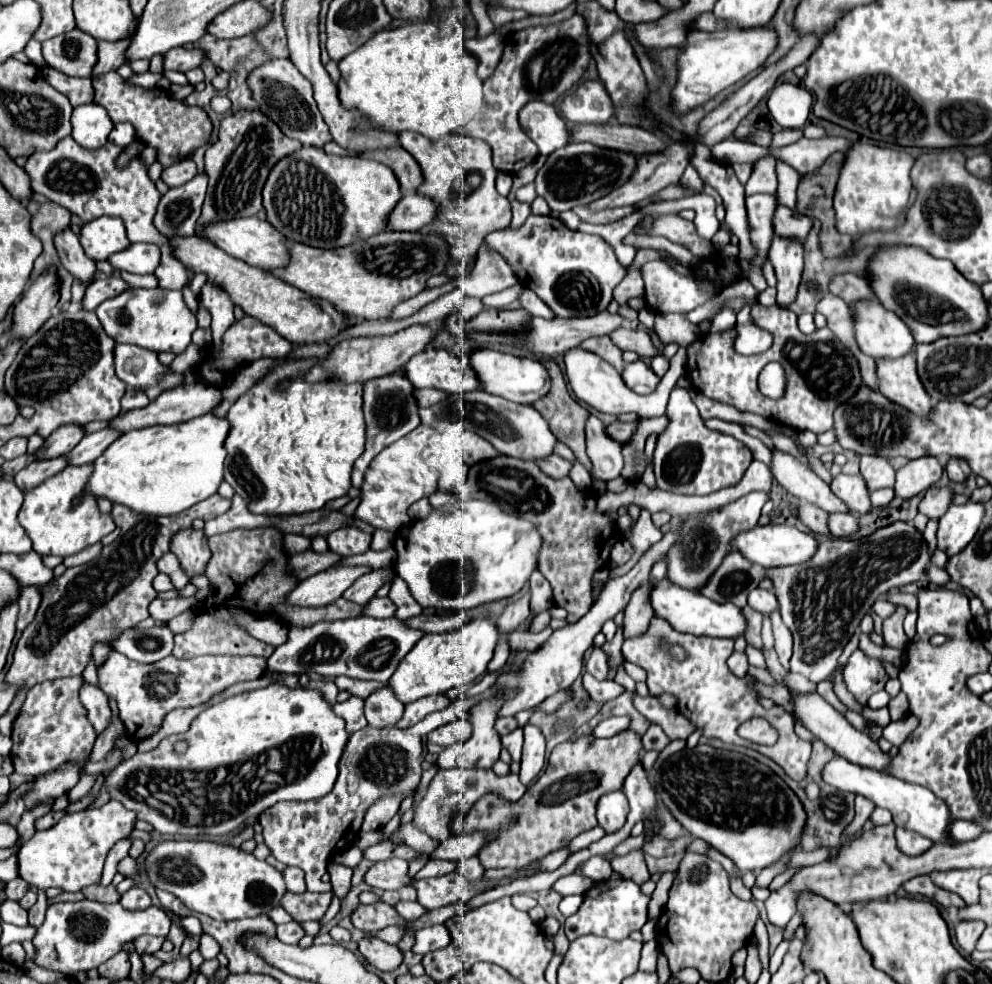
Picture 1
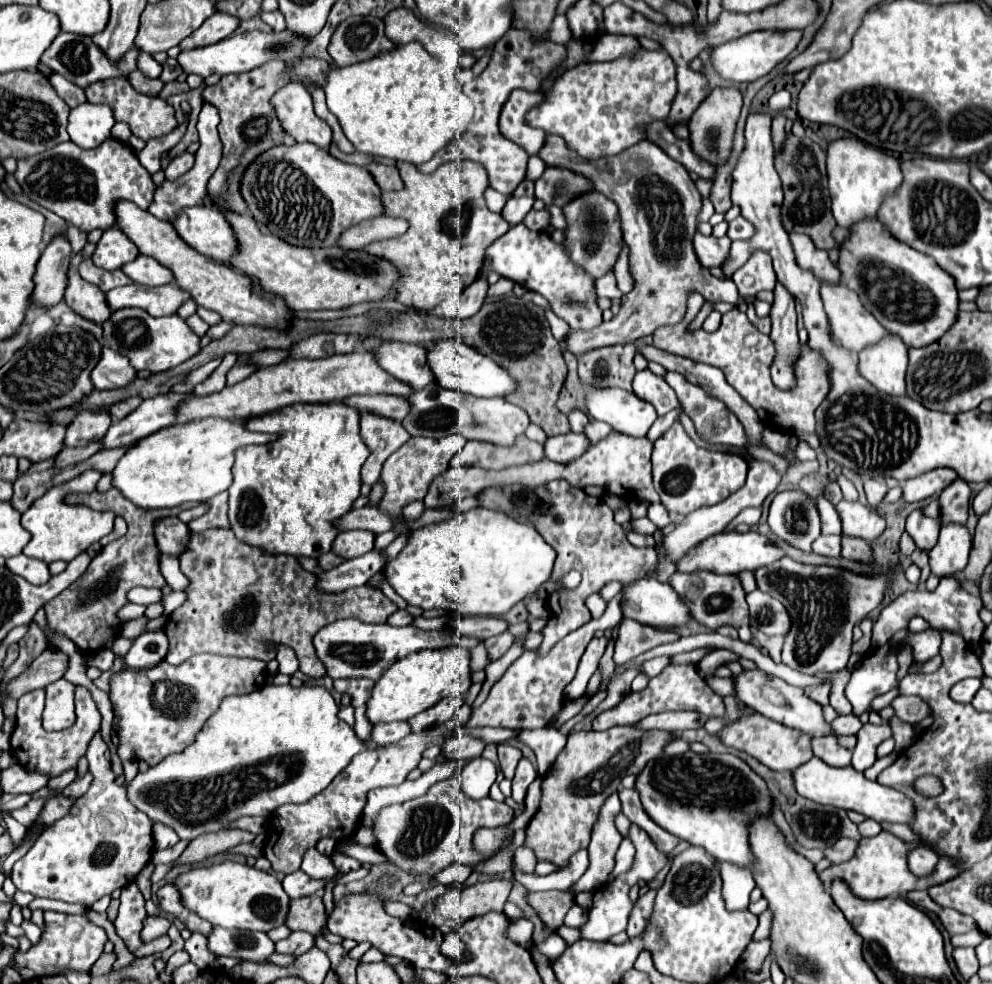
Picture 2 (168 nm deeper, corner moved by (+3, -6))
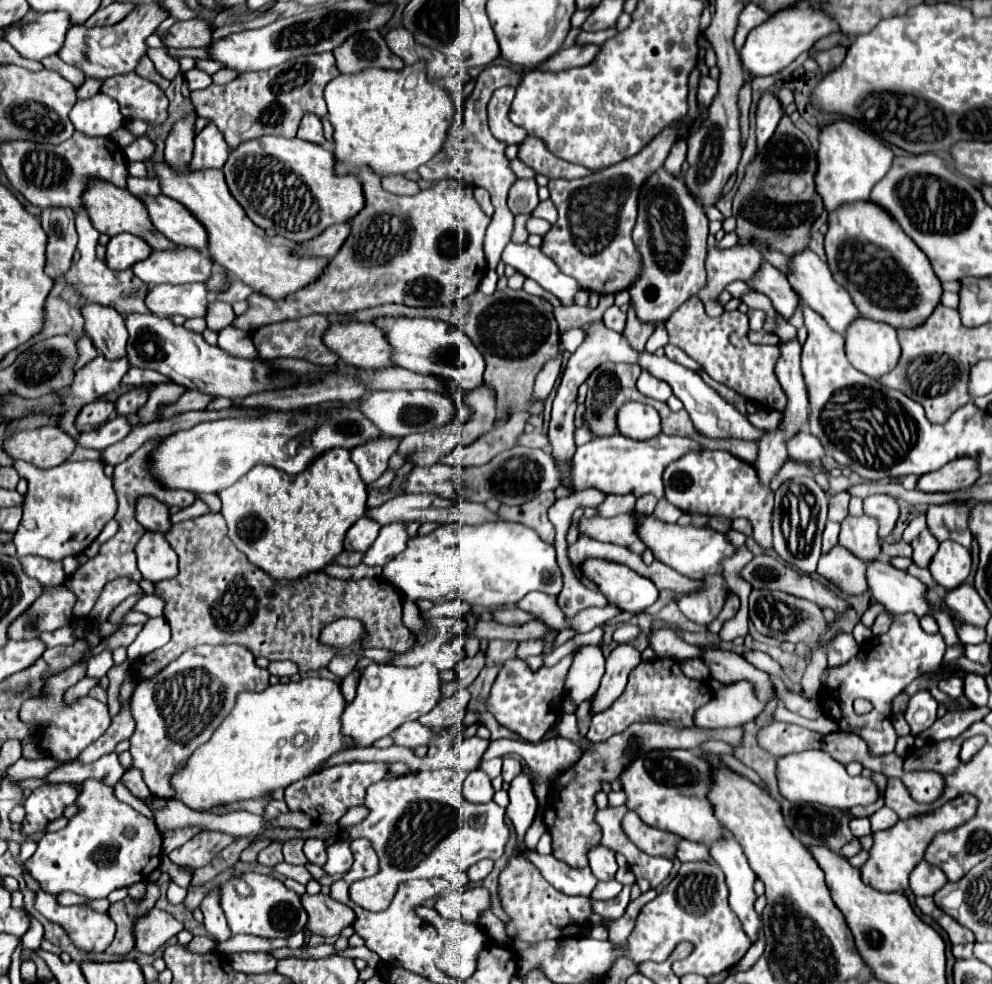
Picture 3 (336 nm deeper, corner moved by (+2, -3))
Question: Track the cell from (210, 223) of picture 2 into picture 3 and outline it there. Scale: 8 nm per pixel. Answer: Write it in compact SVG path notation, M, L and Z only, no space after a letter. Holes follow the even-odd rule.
M165 195L141 197L151 223L159 233L177 245L189 245L207 251L207 231L181 203Z

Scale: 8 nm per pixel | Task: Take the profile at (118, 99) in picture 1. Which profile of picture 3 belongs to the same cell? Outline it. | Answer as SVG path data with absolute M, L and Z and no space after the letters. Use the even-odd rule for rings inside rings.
M135 71L109 77L101 85L101 93L113 97L119 103L125 121L145 119L157 125L167 119L165 93L155 83L139 77Z

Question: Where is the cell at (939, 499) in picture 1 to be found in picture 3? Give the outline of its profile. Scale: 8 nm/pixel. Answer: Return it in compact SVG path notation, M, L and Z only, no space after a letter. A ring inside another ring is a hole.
M925 529L921 531L921 535L913 541L913 563L917 567L929 567L933 555L937 553L939 541Z

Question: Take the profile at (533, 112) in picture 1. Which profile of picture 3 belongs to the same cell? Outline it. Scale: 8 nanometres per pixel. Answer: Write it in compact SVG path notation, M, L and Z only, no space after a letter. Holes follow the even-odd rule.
M509 85L501 87L493 93L493 97L487 105L489 129L499 141L519 145L527 137L527 133L523 129L519 129L517 125L513 125L509 119L509 105L511 105L513 97L515 97L515 87L509 87Z

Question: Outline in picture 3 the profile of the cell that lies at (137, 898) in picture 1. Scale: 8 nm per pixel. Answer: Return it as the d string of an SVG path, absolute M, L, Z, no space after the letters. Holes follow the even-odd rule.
M155 907L147 917L135 921L135 947L141 953L155 953L179 931L183 931L183 923L179 923L167 911Z

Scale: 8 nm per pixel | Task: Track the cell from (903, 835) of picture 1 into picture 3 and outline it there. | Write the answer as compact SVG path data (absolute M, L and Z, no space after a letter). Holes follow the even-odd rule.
M921 861L911 873L911 891L915 895L935 895L935 891L939 891L945 883L945 873L927 861Z

